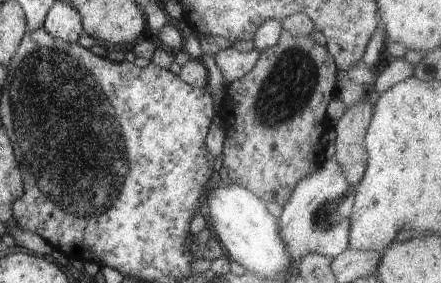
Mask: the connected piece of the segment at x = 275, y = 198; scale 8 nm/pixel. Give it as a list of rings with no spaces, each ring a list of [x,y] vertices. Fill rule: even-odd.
[[[283,30],[279,41],[259,54],[249,73],[226,85],[222,113],[227,130],[221,153],[223,163],[218,171],[225,186],[235,184],[247,188],[267,205],[284,206],[288,202],[298,181],[327,158],[320,139],[332,126],[326,109],[336,97],[337,71],[337,64],[326,46],[317,44],[310,36],[294,36]]]

